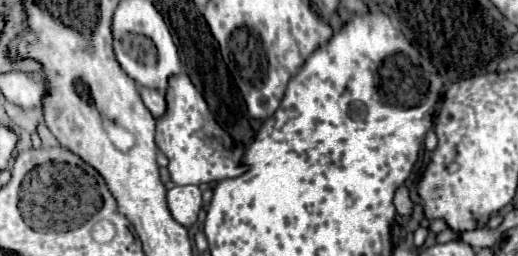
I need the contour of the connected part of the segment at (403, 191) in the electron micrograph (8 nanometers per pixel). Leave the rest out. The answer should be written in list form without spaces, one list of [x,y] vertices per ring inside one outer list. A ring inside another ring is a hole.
[[[406,186],[396,188],[396,192],[394,192],[394,206],[396,206],[398,214],[410,216],[410,212],[412,212],[412,200],[408,196],[408,188]]]

